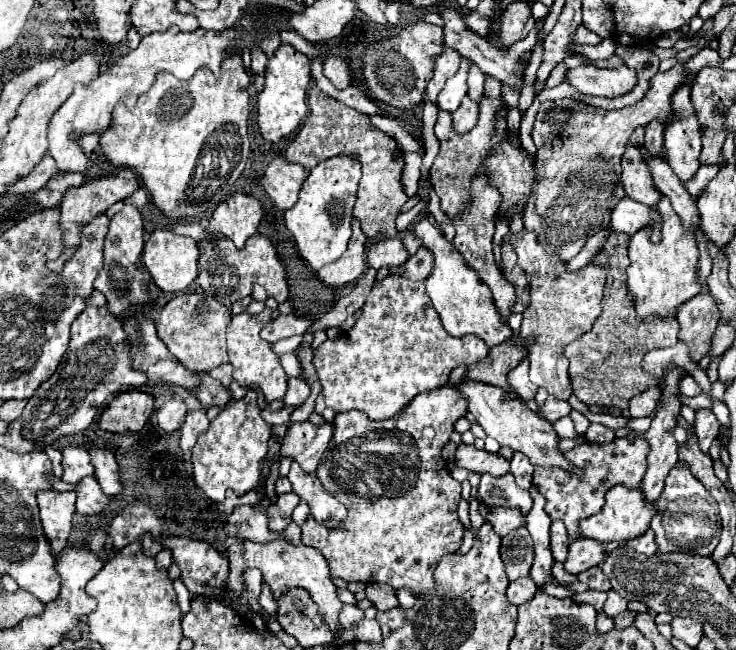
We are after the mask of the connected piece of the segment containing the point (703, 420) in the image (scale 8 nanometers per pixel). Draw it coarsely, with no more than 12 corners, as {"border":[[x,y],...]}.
{"border":[[696,410],[696,434],[708,454],[720,424],[710,410]]}

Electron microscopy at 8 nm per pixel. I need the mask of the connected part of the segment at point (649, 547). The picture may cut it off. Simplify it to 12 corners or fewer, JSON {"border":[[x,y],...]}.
{"border":[[654,532],[626,540],[626,546],[642,554],[656,554]]}

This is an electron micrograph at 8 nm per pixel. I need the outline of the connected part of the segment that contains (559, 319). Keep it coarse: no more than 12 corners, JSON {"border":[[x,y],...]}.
{"border":[[534,232],[506,234],[530,280],[530,380],[568,400],[566,344],[602,312],[598,264],[566,272]]}

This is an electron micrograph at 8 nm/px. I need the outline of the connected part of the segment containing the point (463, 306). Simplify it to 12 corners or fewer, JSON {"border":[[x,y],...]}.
{"border":[[422,218],[412,236],[434,254],[426,294],[452,336],[490,348],[512,336],[490,288],[444,232]]}

